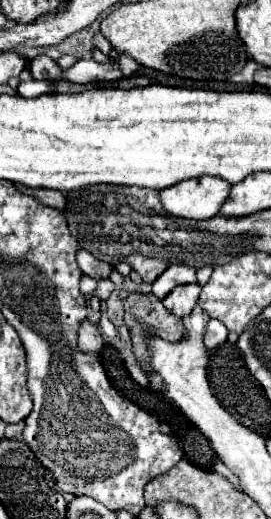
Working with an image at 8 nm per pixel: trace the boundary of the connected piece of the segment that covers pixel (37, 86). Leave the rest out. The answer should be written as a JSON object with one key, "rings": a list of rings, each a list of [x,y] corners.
{"rings":[[[24,81],[18,85],[18,93],[24,97],[40,97],[40,95],[52,95],[54,87],[46,81]]]}

